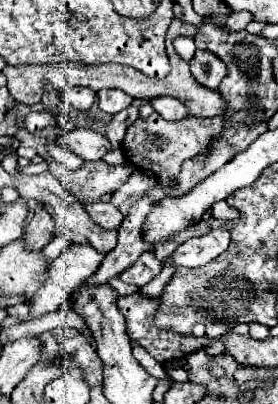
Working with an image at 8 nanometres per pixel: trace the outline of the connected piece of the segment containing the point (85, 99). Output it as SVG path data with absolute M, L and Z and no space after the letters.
M75 86L75 88L71 88L71 90L67 90L67 92L63 92L61 96L64 95L67 98L67 102L69 102L69 106L73 108L73 110L89 110L91 106L93 106L93 102L95 102L95 92L93 90L89 90L89 88L81 88L81 86Z

